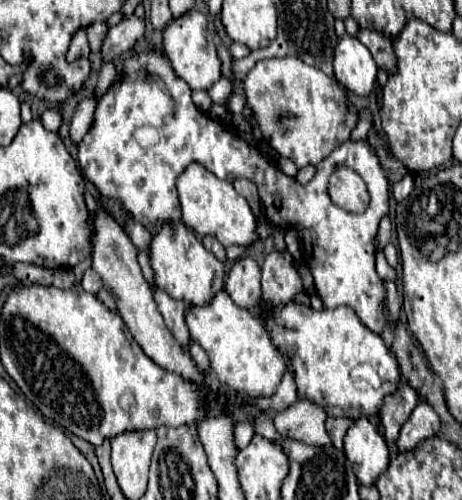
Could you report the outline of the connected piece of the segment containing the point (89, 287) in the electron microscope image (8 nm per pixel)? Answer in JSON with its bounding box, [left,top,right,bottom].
[83,268,103,294]

